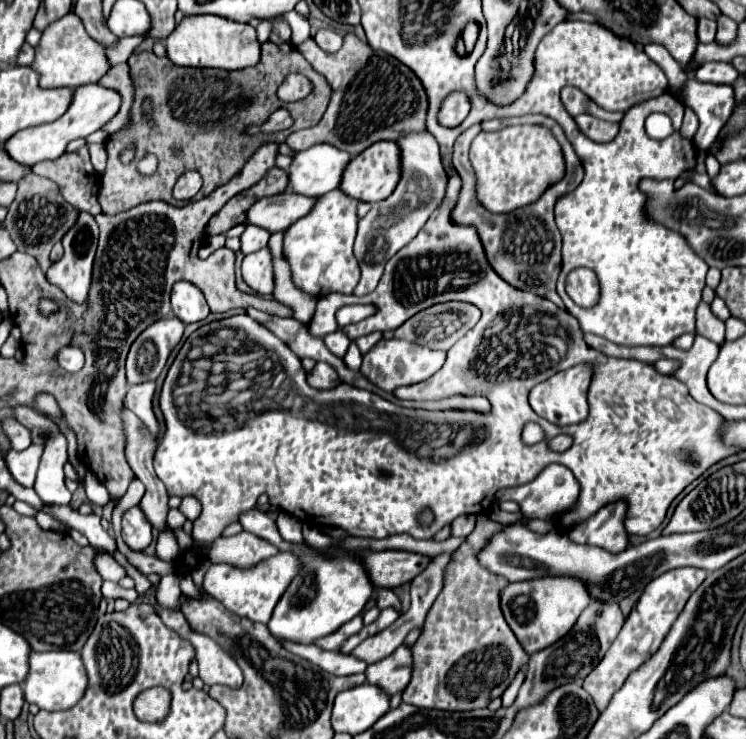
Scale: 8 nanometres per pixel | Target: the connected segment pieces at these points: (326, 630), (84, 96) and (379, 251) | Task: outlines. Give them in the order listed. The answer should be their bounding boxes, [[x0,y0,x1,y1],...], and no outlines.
[[240,510,374,644],[4,84,120,168],[354,130,446,296]]

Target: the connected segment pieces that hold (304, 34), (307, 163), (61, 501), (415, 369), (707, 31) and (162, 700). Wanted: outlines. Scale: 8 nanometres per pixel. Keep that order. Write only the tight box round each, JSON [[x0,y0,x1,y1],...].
[[282,10,310,46],[288,144,350,198],[34,432,72,506],[362,340,446,392],[698,18,716,44],[134,686,170,722]]

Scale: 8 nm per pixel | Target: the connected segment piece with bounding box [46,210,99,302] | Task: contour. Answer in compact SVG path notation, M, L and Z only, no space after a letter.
M80 210L76 224L64 234L62 246L64 246L64 256L50 266L46 272L46 278L50 284L56 284L64 290L64 294L74 300L74 302L86 302L88 298L88 288L92 280L92 262L96 254L96 244L98 244L99 227L96 226L96 220L92 214Z

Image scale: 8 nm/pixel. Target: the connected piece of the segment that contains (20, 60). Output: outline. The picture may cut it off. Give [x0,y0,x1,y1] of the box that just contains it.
[16,44,34,66]

